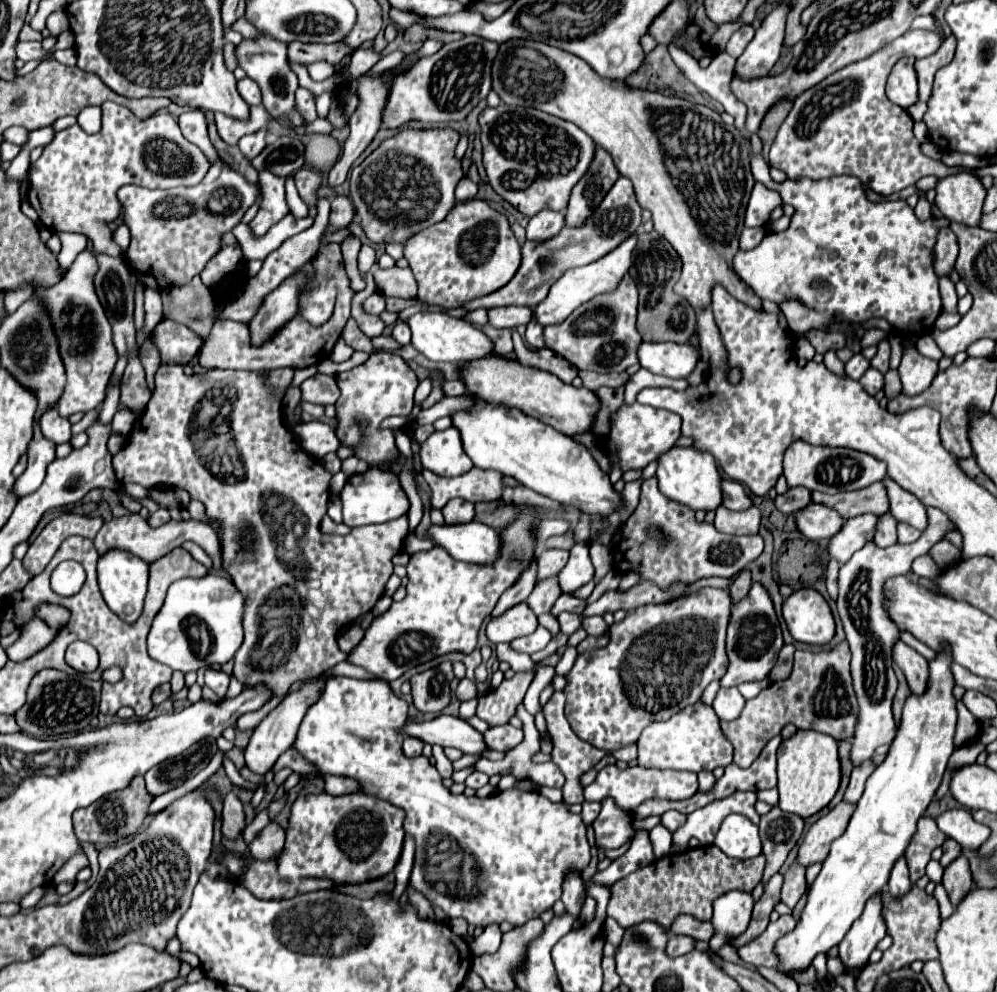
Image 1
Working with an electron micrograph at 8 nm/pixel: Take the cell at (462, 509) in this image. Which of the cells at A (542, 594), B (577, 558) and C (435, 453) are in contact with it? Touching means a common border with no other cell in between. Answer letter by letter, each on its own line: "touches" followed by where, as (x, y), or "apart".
A: apart
B: apart
C: apart

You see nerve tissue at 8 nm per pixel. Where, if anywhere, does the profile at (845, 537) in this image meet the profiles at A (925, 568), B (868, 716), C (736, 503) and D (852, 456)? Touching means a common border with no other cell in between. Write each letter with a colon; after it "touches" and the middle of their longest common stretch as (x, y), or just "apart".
A: apart
B: touches (856, 551)
C: apart
D: apart

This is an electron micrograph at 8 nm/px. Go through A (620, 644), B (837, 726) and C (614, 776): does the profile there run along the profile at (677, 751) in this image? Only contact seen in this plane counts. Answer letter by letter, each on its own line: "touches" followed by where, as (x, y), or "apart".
A: touches (664, 719)
B: touches (728, 739)
C: touches (666, 769)

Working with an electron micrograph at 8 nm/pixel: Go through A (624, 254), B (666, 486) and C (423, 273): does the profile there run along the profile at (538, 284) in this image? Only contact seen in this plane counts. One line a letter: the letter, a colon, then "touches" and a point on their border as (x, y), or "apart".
A: touches (582, 265)
B: apart
C: touches (502, 285)

